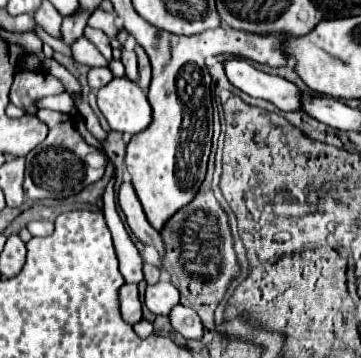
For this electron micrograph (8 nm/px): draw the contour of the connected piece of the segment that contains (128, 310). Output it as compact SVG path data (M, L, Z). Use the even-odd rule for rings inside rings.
M122 285L120 287L120 315L126 323L138 323L142 319L142 305L138 299L136 285Z

